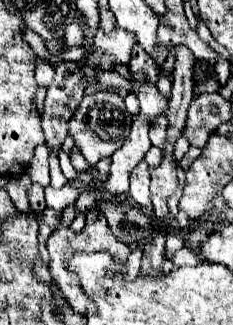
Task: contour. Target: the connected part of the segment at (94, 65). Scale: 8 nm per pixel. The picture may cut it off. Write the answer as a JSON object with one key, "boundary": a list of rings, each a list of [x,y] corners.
{"boundary":[[[114,28],[114,32],[104,34],[96,32],[92,38],[92,50],[88,52],[82,72],[90,84],[96,84],[96,74],[116,70],[116,64],[126,66],[130,60],[130,50],[134,46],[134,36],[124,32],[122,28]]]}

